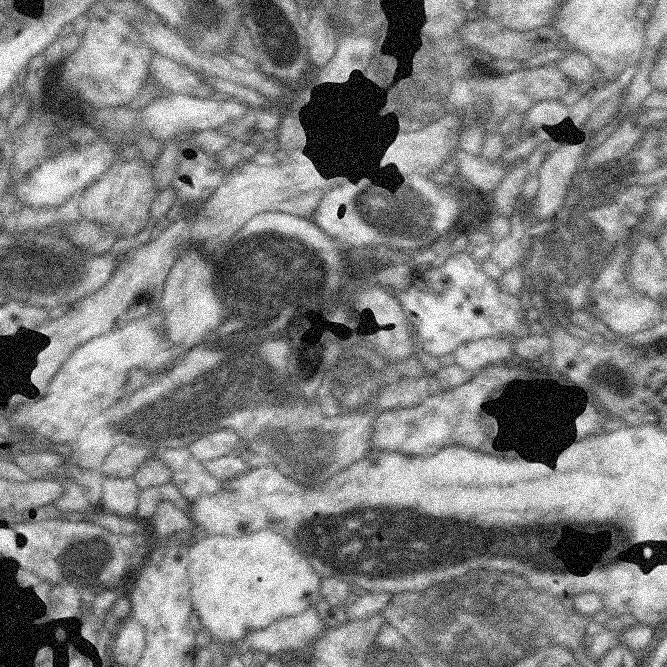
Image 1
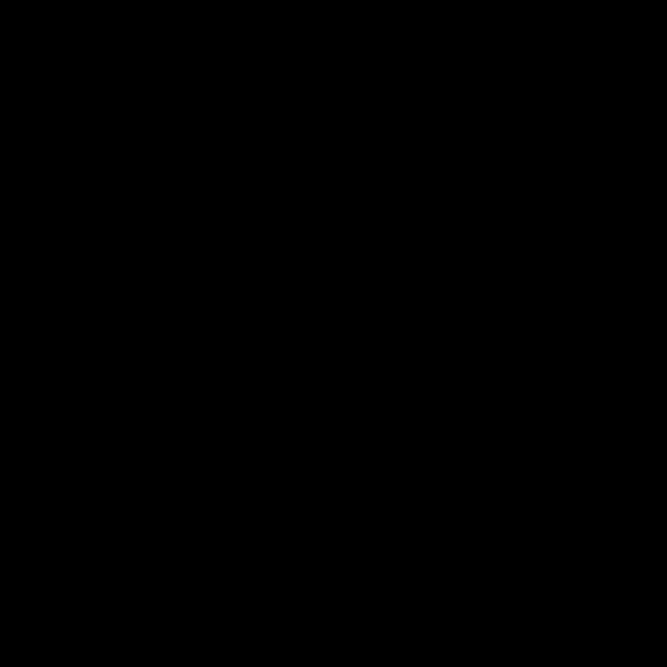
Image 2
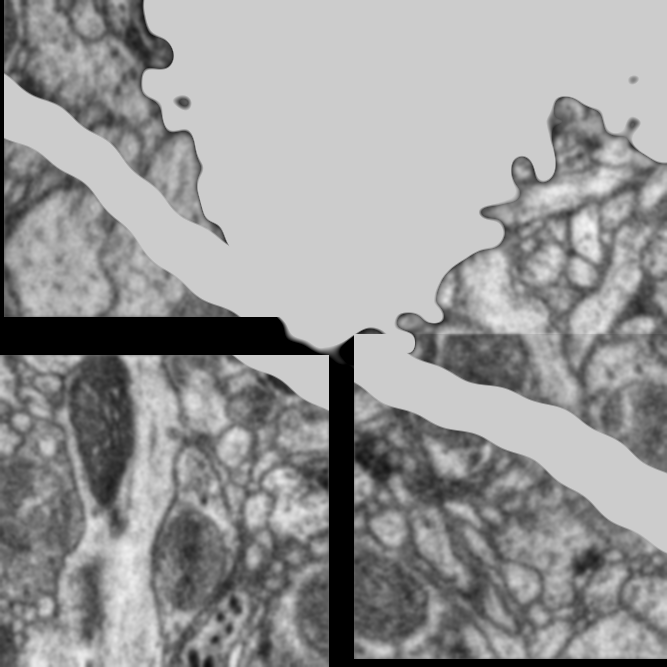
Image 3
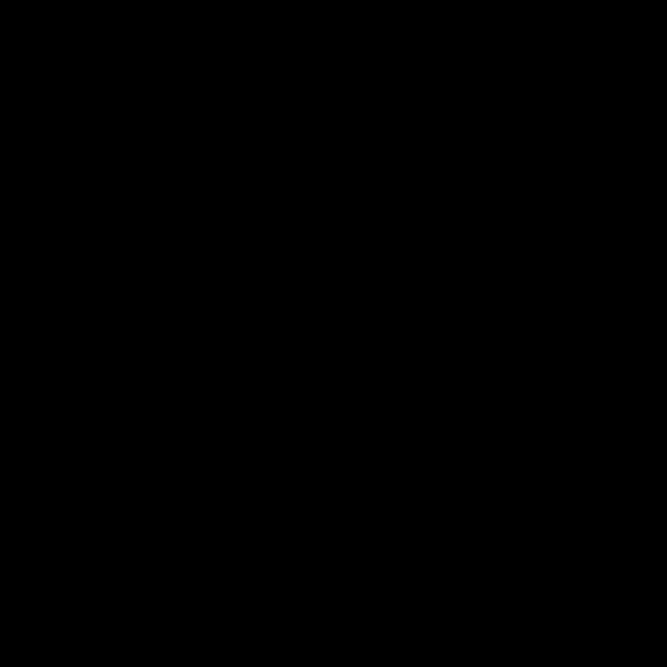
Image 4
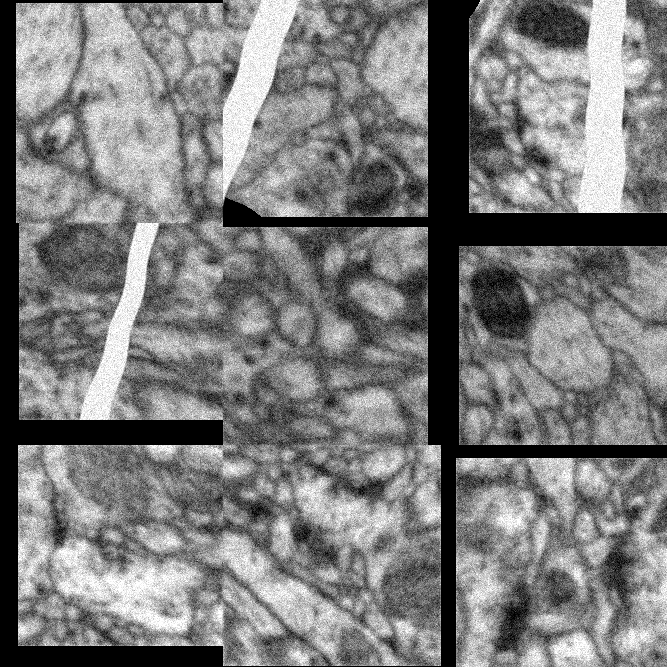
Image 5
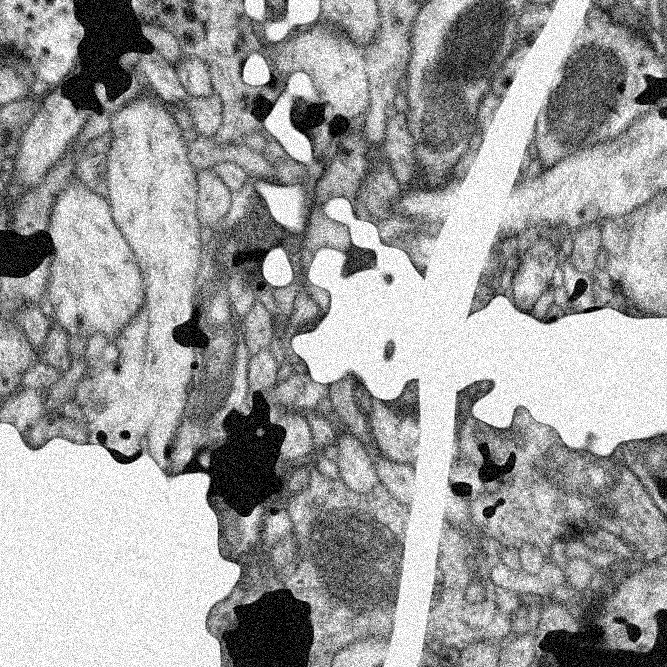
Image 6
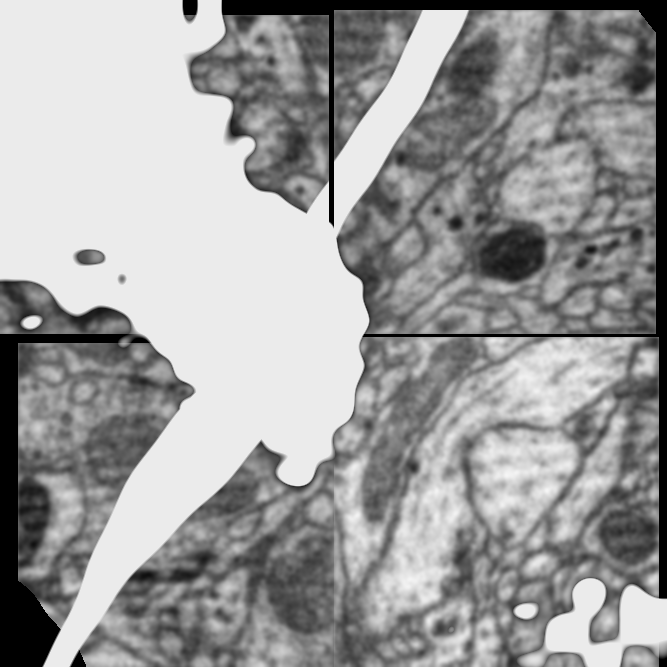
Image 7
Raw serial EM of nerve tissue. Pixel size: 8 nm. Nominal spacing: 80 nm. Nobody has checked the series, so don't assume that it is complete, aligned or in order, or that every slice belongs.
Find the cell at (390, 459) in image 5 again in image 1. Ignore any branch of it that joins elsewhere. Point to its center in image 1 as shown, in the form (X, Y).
(174, 79)

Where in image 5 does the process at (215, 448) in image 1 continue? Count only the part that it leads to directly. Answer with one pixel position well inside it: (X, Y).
(171, 53)

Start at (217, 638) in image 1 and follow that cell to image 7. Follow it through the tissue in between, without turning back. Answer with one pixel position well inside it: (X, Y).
(516, 478)

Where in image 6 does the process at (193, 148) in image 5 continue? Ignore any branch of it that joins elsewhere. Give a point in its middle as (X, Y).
(154, 69)

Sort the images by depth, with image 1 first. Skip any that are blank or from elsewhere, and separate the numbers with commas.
1, 3, 6, 7, 5

